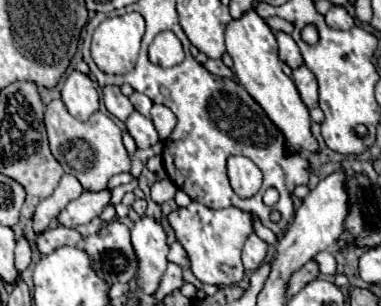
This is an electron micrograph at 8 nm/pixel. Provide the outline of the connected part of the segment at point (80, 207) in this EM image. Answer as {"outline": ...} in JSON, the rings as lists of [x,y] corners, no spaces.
{"outline":[[[102,189],[96,193],[82,193],[78,199],[66,205],[66,209],[58,215],[58,221],[66,227],[86,225],[94,217],[98,217],[104,211],[104,207],[108,207],[110,197],[112,197],[110,189]]]}

